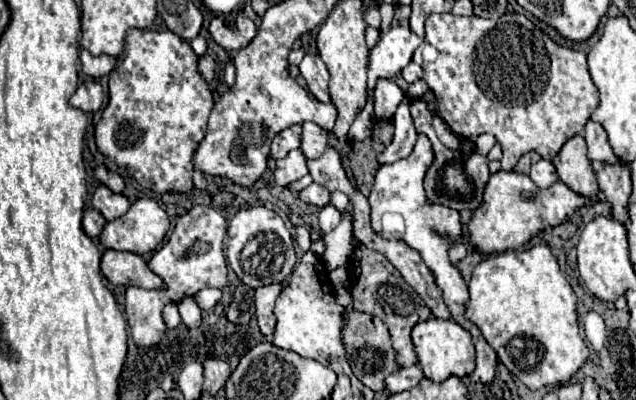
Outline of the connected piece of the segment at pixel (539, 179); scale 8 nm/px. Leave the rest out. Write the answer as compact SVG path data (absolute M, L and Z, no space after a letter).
M539 160L537 164L533 164L529 178L539 186L539 188L549 188L551 184L555 184L559 180L555 166L551 160Z

